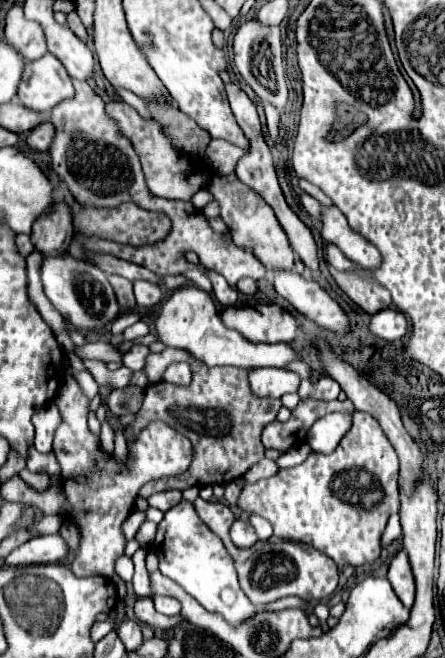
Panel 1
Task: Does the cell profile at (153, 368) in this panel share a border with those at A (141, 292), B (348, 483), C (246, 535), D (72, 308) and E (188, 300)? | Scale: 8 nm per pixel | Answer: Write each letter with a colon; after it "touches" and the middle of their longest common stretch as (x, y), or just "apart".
A: apart
B: apart
C: apart
D: apart
E: touches (182, 350)

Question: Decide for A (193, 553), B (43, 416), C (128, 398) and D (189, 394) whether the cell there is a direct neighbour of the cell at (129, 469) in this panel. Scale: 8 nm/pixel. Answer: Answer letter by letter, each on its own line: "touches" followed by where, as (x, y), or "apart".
A: apart
B: touches (58, 425)
C: apart
D: touches (174, 430)

